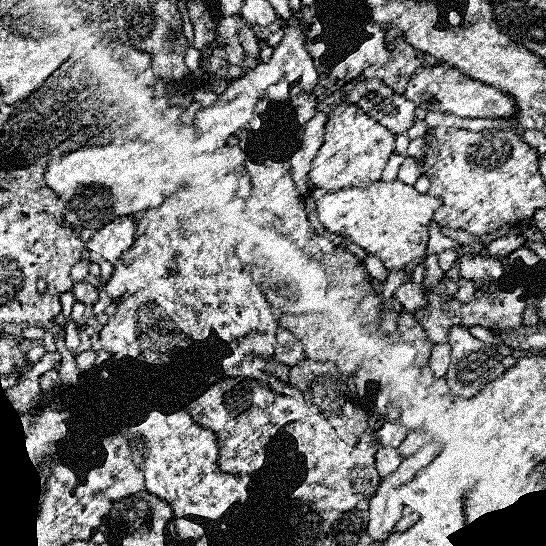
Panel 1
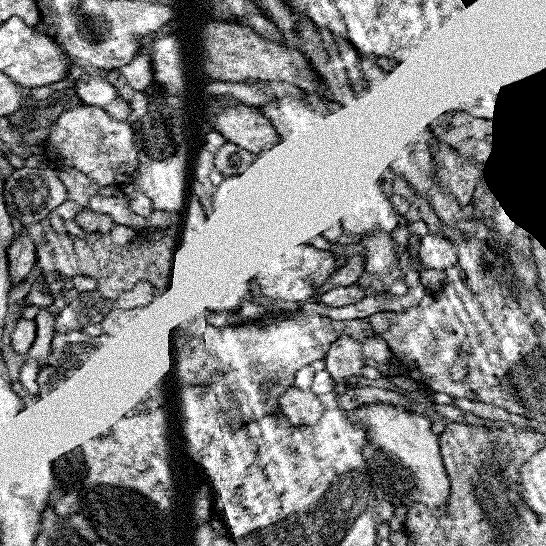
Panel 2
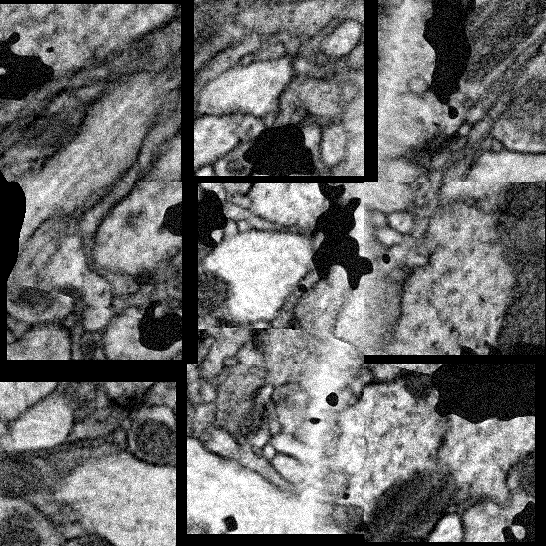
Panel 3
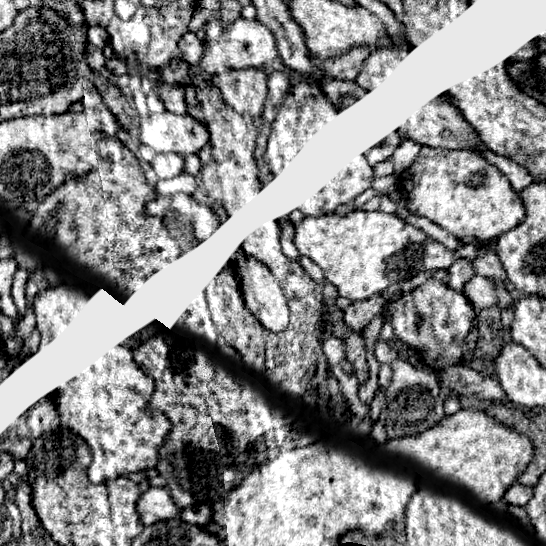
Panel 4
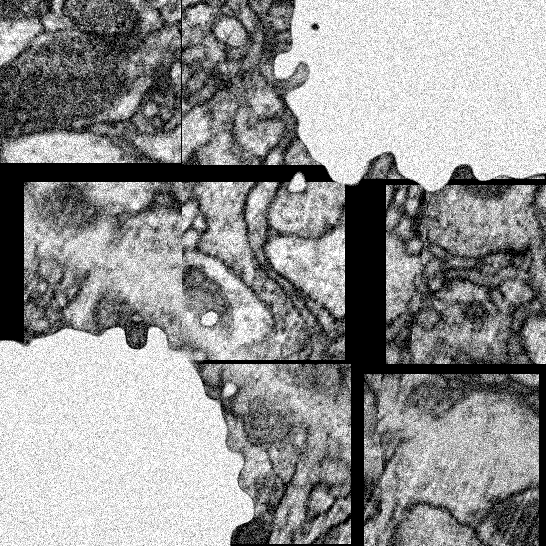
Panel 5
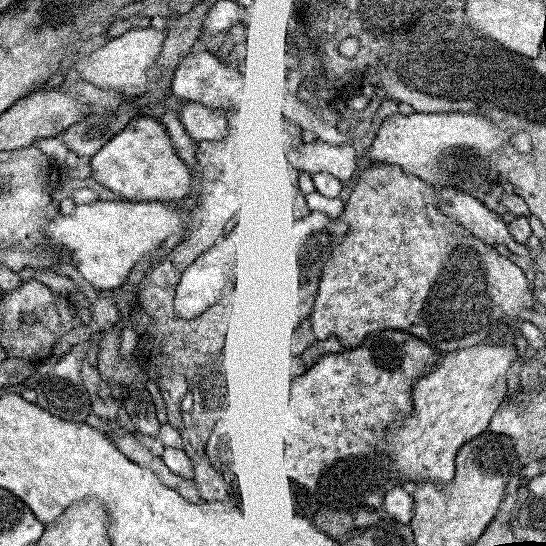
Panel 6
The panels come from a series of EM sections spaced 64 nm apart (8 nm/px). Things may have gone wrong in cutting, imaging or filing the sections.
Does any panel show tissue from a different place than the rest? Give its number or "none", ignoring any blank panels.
none

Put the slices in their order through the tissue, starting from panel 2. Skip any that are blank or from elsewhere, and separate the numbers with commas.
2, 3, 4, 6, 1, 5

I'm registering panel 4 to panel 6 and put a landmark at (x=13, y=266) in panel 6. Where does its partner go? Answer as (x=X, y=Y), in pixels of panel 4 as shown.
(x=446, y=266)

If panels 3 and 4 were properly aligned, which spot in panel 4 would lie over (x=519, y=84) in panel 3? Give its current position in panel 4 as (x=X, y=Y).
(x=53, y=40)

